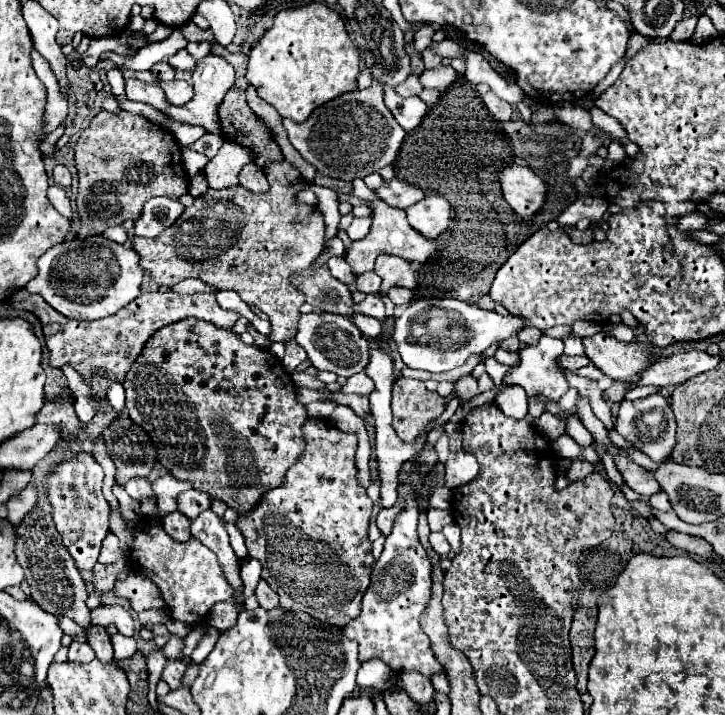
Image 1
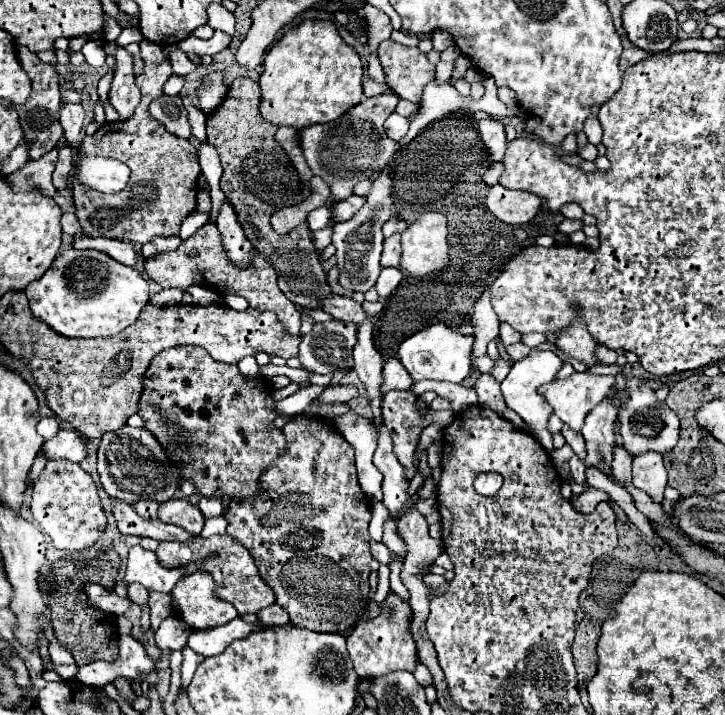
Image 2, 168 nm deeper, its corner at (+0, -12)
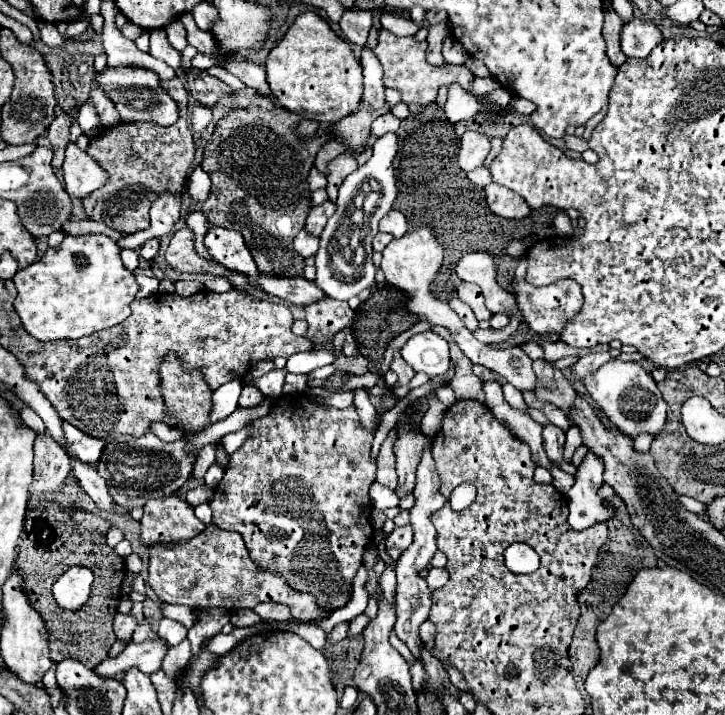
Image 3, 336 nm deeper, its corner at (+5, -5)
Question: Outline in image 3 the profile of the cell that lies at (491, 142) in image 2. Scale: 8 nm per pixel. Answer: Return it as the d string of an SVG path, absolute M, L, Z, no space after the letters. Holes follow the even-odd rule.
M465 131L461 135L461 149L459 149L459 165L463 161L485 161L491 149L491 139L479 131Z

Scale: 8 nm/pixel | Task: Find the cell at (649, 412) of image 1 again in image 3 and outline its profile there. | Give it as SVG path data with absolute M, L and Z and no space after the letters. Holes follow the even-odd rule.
M611 359L601 365L597 373L591 373L583 383L593 401L603 409L603 413L619 431L627 433L629 437L637 437L641 433L649 433L655 437L661 433L667 417L667 403L663 401L651 373L647 373L639 363Z

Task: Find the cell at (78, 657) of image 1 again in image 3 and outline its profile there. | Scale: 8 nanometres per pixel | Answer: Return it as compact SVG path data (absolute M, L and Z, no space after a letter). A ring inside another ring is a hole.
M147 639L143 643L129 643L123 653L115 659L105 659L95 667L95 673L103 677L113 677L131 667L141 669L145 675L151 675L161 669L161 661L167 653L167 641L163 639Z

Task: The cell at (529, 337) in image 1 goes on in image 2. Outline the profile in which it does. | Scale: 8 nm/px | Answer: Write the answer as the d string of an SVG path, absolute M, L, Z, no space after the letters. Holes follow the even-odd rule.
M506 322L500 324L500 338L504 342L504 346L512 346L512 344L518 344L522 342L522 334L518 334L514 328L510 328Z

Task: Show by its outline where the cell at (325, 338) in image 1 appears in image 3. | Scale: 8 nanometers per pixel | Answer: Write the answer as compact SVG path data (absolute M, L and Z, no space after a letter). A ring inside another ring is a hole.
M323 297L321 301L315 301L313 305L305 307L307 313L307 339L313 343L329 343L333 335L345 327L351 325L355 313L345 301L335 301L329 297Z

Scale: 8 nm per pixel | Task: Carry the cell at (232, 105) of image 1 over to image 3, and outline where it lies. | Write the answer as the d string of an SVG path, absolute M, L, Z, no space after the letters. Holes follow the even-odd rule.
M255 95L253 103L245 109L231 109L225 117L217 121L215 131L203 149L201 169L211 179L209 197L203 203L191 203L187 209L187 213L201 211L207 217L209 229L217 225L239 231L255 259L259 273L273 277L283 277L283 275L295 277L305 267L305 261L291 249L291 241L303 229L311 209L311 191L307 185L309 169L313 167L315 155L321 149L321 145L329 141L333 135L331 123L323 123L319 131L311 137L299 137L297 125L299 117L295 113L275 107L275 103L263 95Z

